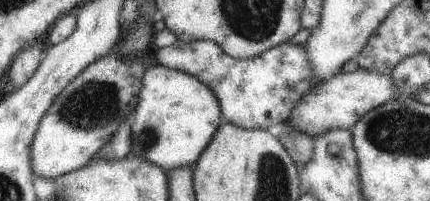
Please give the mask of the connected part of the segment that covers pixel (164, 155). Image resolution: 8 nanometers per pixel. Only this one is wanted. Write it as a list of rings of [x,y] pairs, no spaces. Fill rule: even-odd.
[[[159,65],[151,66],[141,76],[137,104],[129,117],[129,155],[165,172],[181,166],[191,167],[220,123],[217,100],[205,84],[189,74]]]

